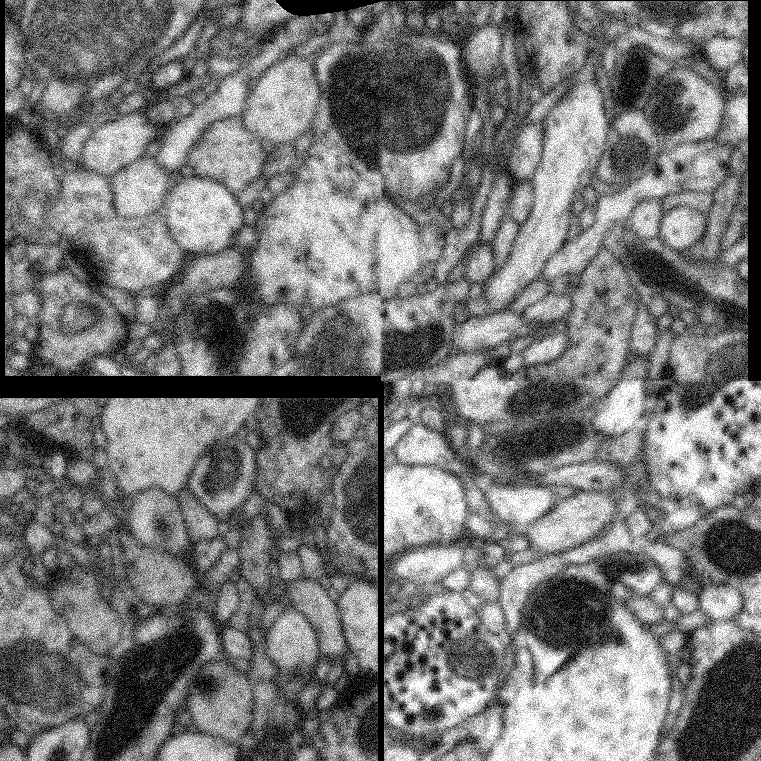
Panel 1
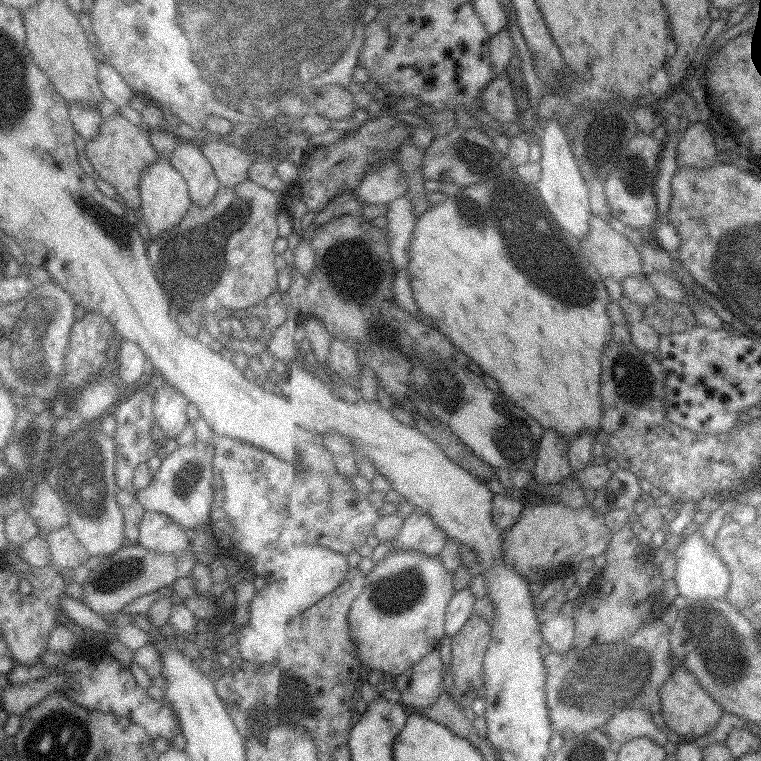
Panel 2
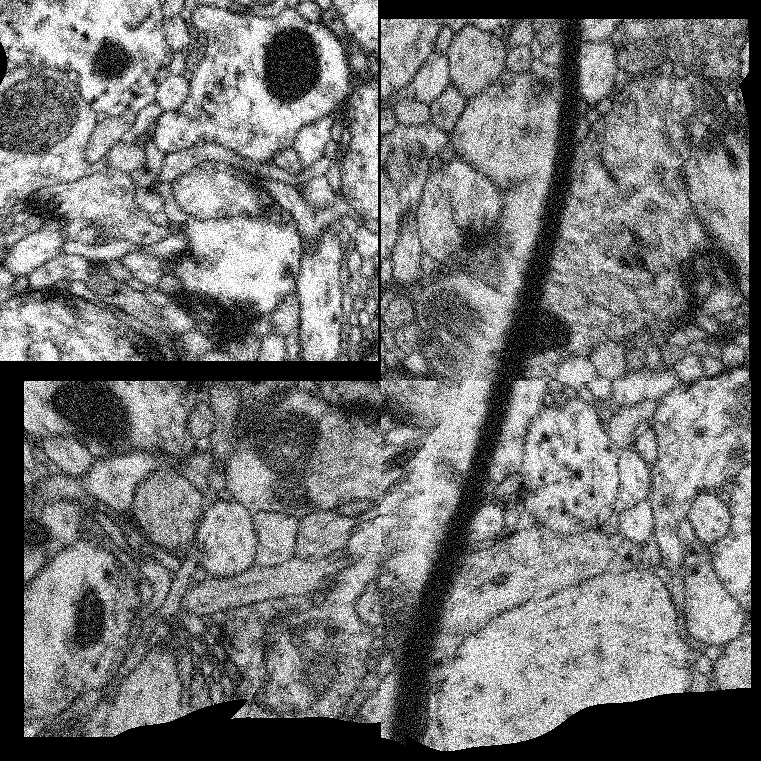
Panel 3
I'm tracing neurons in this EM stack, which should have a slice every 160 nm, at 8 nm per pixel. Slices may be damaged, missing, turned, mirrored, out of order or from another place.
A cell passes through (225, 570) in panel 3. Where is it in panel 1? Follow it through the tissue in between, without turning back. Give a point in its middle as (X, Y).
(200, 210)

